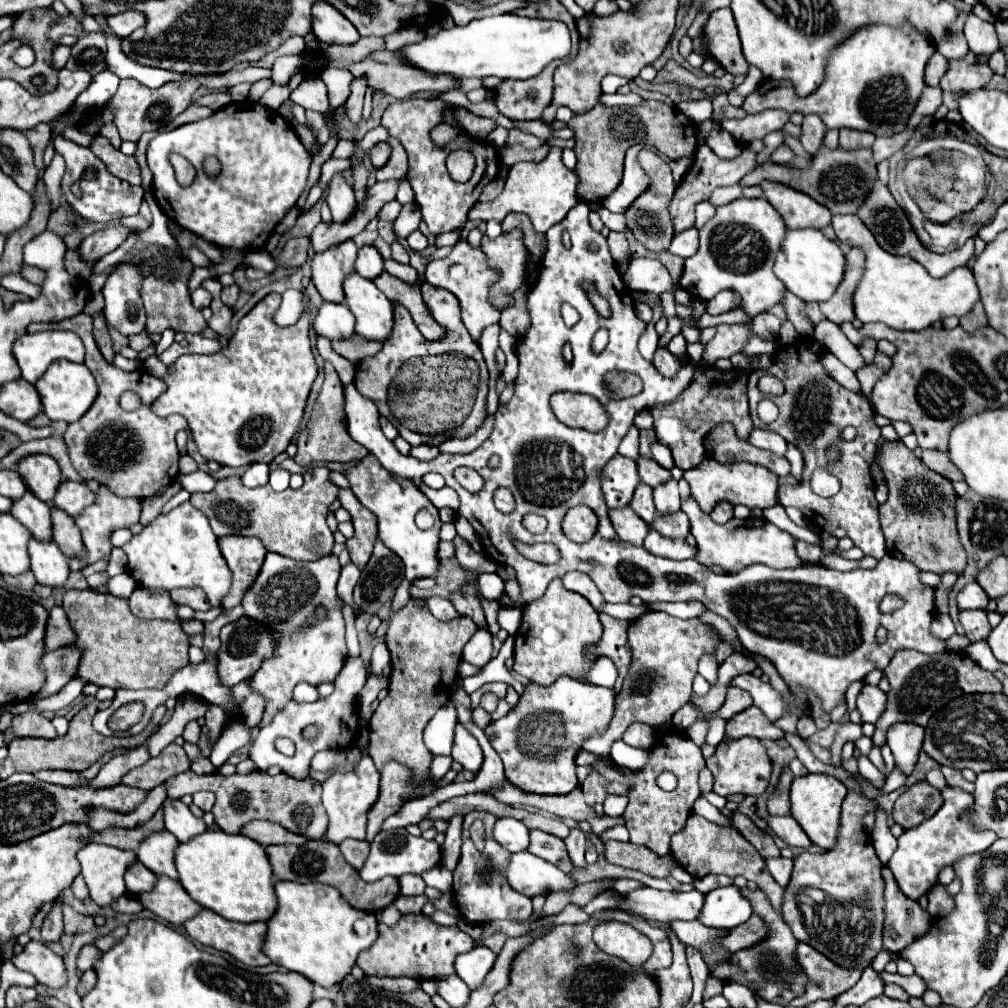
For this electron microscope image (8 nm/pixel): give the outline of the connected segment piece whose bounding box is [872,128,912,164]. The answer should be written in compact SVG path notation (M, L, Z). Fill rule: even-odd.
M906 128L906 132L898 134L898 136L892 136L892 138L876 138L876 142L874 142L874 146L872 146L874 162L876 162L876 164L880 164L882 160L890 158L896 150L900 150L900 148L908 142L910 134L912 134L912 130L910 130L910 128Z

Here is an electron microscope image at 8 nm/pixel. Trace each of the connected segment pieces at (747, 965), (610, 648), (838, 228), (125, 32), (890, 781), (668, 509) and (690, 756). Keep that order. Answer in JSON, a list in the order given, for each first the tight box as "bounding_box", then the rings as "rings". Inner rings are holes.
[{"bounding_box":[710,888,810,1006],"rings":[[[758,888],[758,890],[742,890],[744,896],[748,900],[752,900],[754,904],[754,914],[762,916],[766,926],[770,928],[770,938],[766,938],[766,942],[756,944],[754,948],[746,948],[742,952],[736,952],[732,956],[730,964],[718,964],[710,968],[710,974],[720,978],[720,980],[734,980],[734,982],[742,982],[746,984],[750,990],[754,990],[758,996],[762,996],[768,1002],[786,1006],[794,996],[800,996],[806,988],[806,984],[810,982],[806,976],[802,976],[798,972],[798,968],[794,968],[794,956],[790,956],[790,952],[794,952],[794,944],[798,944],[798,940],[792,936],[790,928],[784,924],[782,916],[778,916],[778,912],[774,910],[774,906],[770,904],[768,896]]]},{"bounding_box":[586,614,630,694],"rings":[[[600,614],[602,626],[604,626],[604,634],[602,640],[590,648],[586,648],[586,656],[592,660],[596,656],[608,656],[612,658],[612,662],[618,668],[618,680],[614,684],[614,694],[620,692],[622,682],[628,674],[628,660],[630,660],[630,648],[628,648],[628,640],[626,640],[626,628],[628,628],[628,620],[616,620],[608,614]]]},{"bounding_box":[830,214,980,330],"rings":[[[856,214],[834,216],[830,224],[842,244],[862,248],[866,256],[864,276],[860,278],[852,298],[854,316],[862,324],[882,322],[894,330],[922,330],[948,316],[964,316],[980,300],[970,268],[960,266],[944,278],[932,278],[916,260],[910,260],[908,256],[890,256],[882,250],[872,232],[862,224],[862,220],[858,220]]]},{"bounding_box":[106,12,144,38],"rings":[[[122,12],[118,16],[108,16],[106,24],[118,38],[128,38],[136,28],[144,24],[144,16],[140,12]]]},{"bounding_box":[880,768,906,794],"rings":[[[898,768],[892,770],[892,774],[886,778],[886,784],[880,788],[880,794],[888,794],[894,792],[896,788],[900,788],[906,782],[906,776],[902,776],[902,772],[898,772]]]},{"bounding_box":[654,478,680,514],"rings":[[[672,478],[672,480],[666,480],[664,484],[656,486],[654,488],[654,506],[656,506],[656,512],[658,514],[672,514],[672,512],[678,512],[678,500],[680,500],[680,494],[678,494],[678,482]]]},{"bounding_box":[582,726,704,856],"rings":[[[674,726],[664,728],[662,732],[656,732],[656,738],[660,738],[656,740],[656,754],[650,754],[650,760],[640,770],[620,772],[610,756],[598,758],[592,764],[592,770],[582,784],[582,792],[588,806],[602,802],[608,794],[628,796],[624,818],[626,818],[626,828],[630,832],[630,842],[646,846],[658,856],[668,856],[670,836],[682,830],[682,824],[692,812],[694,800],[700,796],[698,774],[704,768],[704,756],[700,748],[680,728],[674,728]],[[666,770],[674,772],[678,778],[678,788],[674,792],[664,792],[656,786],[656,776]]]}]

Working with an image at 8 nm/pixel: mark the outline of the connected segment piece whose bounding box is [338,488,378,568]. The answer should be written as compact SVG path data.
M348 488L338 490L338 500L340 500L342 508L346 508L348 514L352 516L352 524L356 530L354 536L350 540L346 540L350 560L358 568L364 568L372 556L374 540L378 538L378 524L374 524L374 516L370 516L370 512L366 512L366 508L362 508L362 504L358 504L358 498Z

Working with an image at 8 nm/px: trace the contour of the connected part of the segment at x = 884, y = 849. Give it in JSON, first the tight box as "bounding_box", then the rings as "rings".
{"bounding_box":[872,810,896,866],"rings":[[[878,810],[876,828],[874,828],[874,834],[872,834],[872,846],[876,848],[876,856],[880,858],[880,862],[886,866],[886,862],[894,854],[896,838],[892,836],[890,828],[886,826],[886,814],[884,814],[884,810]]]}

